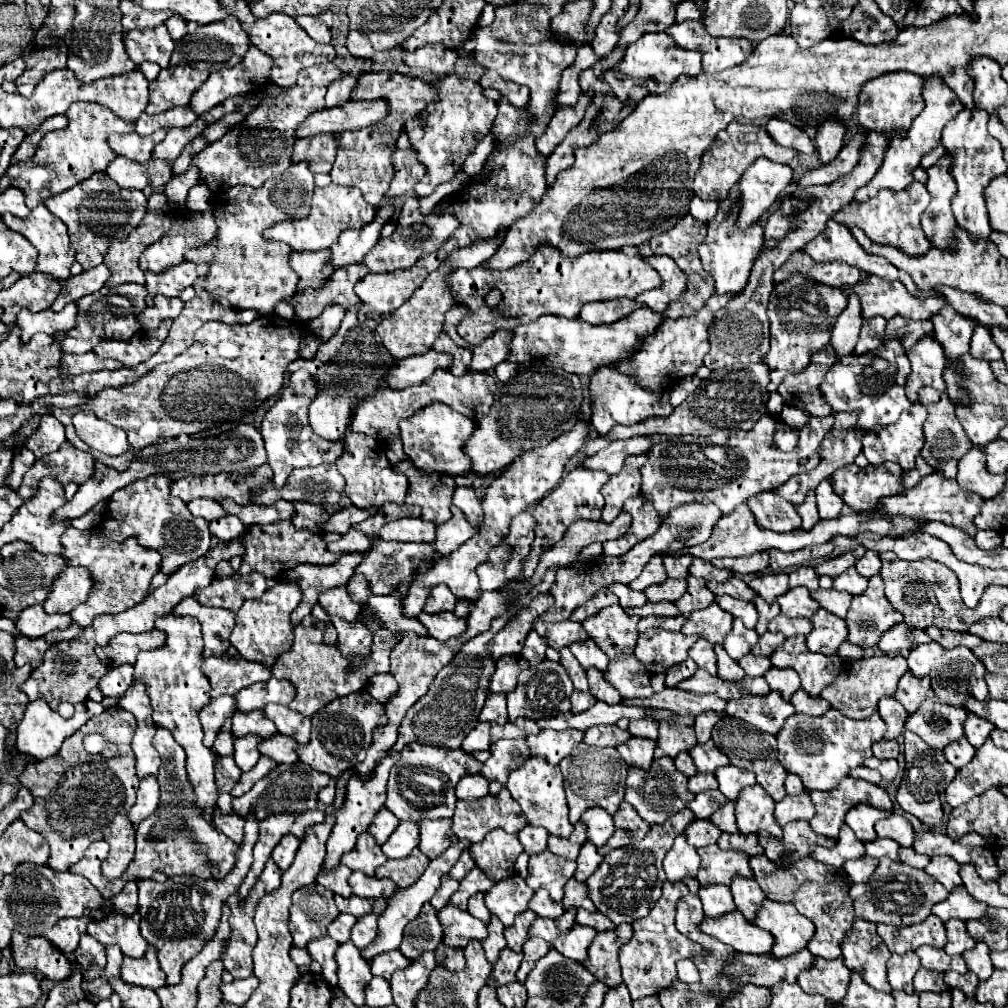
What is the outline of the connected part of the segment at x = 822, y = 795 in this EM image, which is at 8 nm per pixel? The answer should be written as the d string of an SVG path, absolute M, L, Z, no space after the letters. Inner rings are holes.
M844 778L834 790L810 792L810 796L816 806L816 814L810 820L810 826L816 834L828 838L838 836L846 812L860 802L870 804L874 808L892 810L892 800L884 788L856 778Z

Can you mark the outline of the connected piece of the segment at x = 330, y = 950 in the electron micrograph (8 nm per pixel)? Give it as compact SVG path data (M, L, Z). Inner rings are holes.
M322 936L320 940L310 940L308 948L306 948L310 952L310 956L322 966L322 976L326 978L326 982L330 986L338 984L338 978L336 978L336 966L338 964L334 960L336 948L338 948L338 944L330 936Z

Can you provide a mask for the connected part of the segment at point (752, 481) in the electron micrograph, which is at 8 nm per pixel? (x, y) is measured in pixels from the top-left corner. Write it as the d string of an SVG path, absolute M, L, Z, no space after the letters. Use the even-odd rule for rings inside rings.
M764 414L748 432L720 430L706 438L682 436L658 442L648 450L648 460L644 468L640 468L642 492L648 496L648 500L654 502L654 508L662 516L668 516L672 508L684 502L714 502L722 510L722 514L728 514L750 496L778 488L778 484L788 482L788 478L816 468L816 464L820 462L818 446L824 440L826 432L832 428L832 424L834 416L812 416L808 426L798 428L798 446L788 454L772 446L774 430L780 424L770 414Z

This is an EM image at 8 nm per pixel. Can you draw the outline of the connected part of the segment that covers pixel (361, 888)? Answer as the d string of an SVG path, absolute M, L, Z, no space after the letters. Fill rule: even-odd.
M352 872L348 884L352 886L352 892L356 896L366 896L366 898L380 898L380 896L392 896L396 892L396 884L386 878L376 878L376 876L364 876L364 872Z

